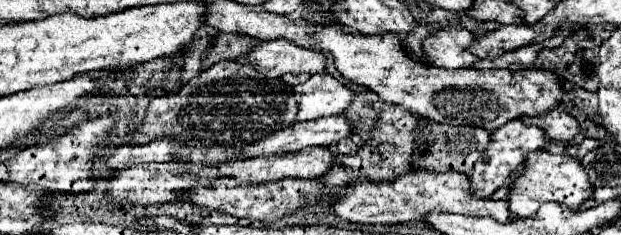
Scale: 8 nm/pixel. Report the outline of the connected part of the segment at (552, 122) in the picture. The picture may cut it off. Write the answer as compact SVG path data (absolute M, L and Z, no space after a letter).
M560 108L548 110L538 116L522 116L520 120L524 124L542 128L550 140L558 140L558 142L572 142L574 136L580 132L580 126L576 124L576 120Z

